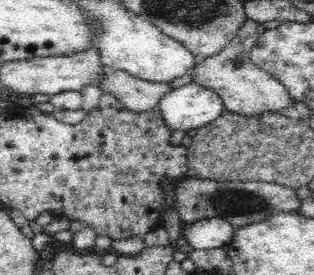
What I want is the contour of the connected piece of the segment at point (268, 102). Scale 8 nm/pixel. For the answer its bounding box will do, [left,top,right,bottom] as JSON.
[191,18,294,119]

